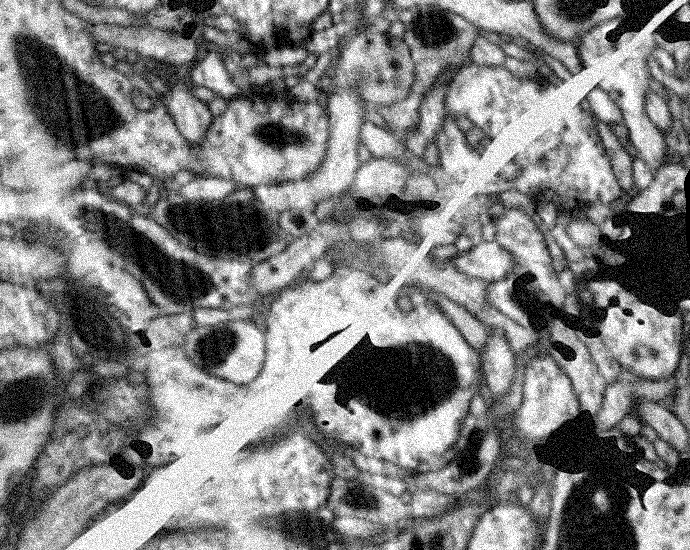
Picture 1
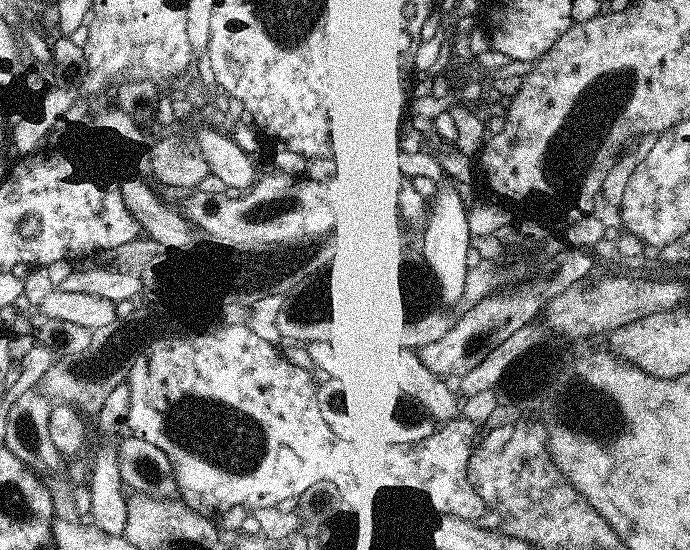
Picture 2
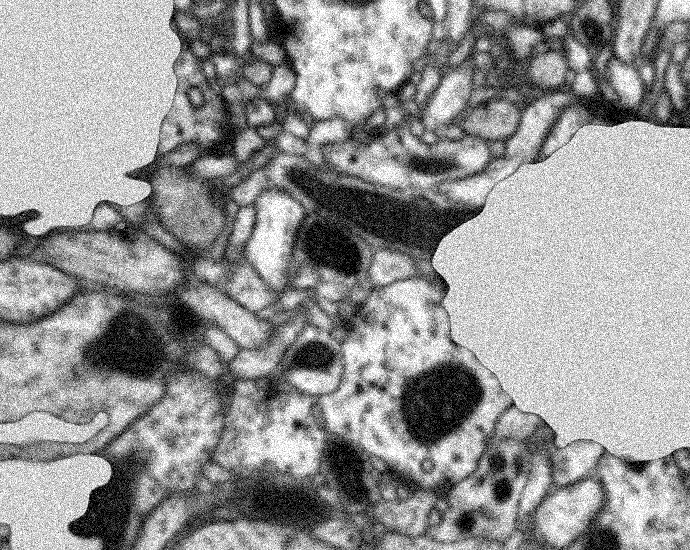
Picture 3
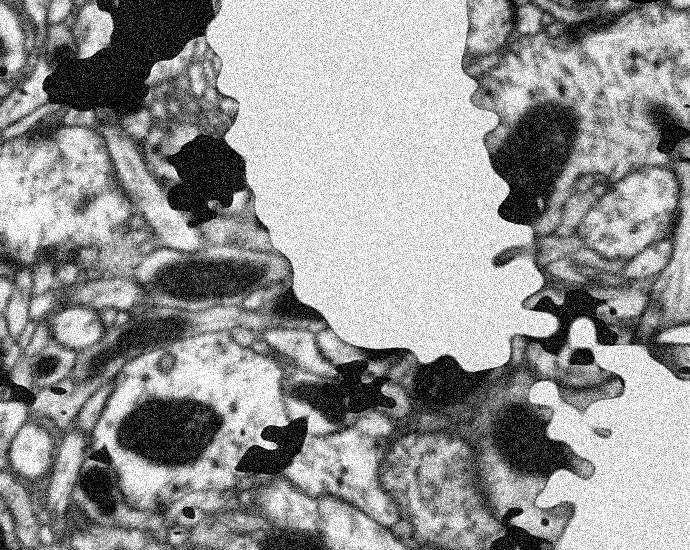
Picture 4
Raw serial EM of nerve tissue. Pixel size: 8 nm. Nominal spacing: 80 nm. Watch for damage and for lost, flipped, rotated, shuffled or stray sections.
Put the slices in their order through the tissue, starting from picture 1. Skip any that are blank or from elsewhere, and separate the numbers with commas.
1, 4, 2, 3

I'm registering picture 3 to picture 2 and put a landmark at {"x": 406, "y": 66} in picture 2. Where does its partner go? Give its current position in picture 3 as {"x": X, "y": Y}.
{"x": 293, "y": 18}

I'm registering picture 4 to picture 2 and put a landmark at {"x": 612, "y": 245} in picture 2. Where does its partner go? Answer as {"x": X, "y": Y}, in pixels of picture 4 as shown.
{"x": 562, "y": 262}

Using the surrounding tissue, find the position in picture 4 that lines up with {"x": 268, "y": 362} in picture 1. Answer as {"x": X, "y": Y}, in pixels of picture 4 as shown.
{"x": 286, "y": 413}

